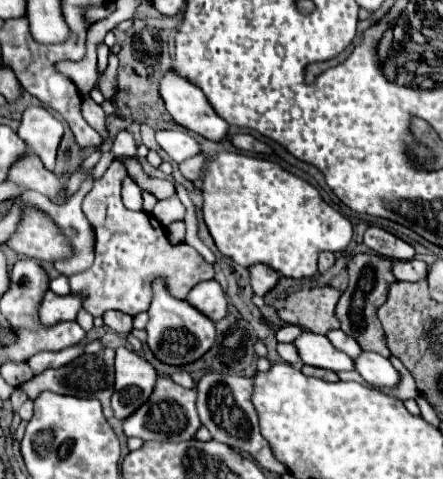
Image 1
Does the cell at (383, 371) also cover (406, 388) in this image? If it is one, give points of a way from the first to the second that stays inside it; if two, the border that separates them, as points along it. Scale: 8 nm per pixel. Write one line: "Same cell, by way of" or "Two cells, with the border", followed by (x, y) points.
Two cells, with the border (382, 389), (395, 387), (395, 384), (399, 383), (401, 377), (398, 370), (394, 369), (394, 366), (390, 363), (389, 358)

